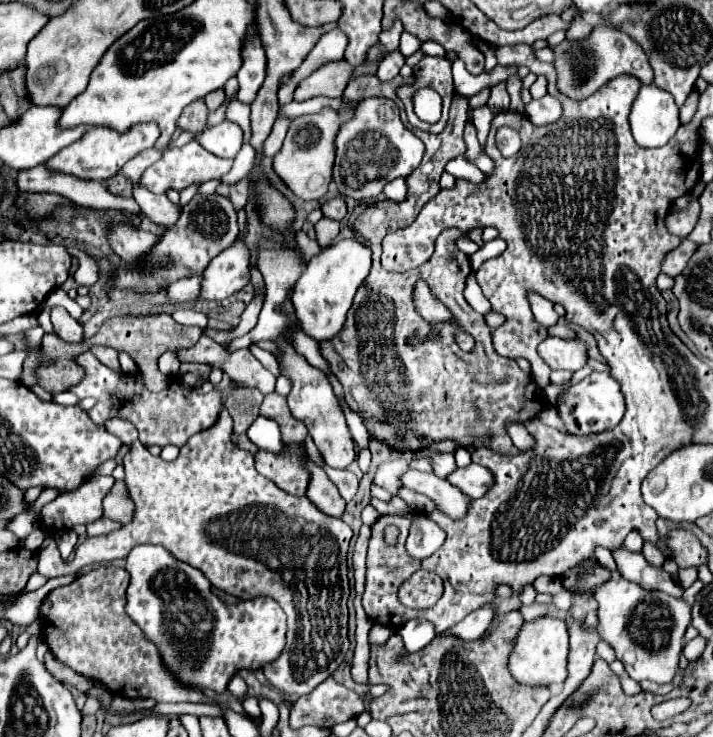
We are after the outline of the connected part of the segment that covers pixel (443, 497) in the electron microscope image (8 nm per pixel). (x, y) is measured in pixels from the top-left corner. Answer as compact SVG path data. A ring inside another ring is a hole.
M409 469L399 477L399 481L403 487L427 495L451 519L465 517L469 497L463 495L457 487L453 487L447 479L435 477L435 473L421 473Z

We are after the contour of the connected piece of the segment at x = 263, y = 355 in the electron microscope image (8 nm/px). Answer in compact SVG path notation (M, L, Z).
M251 345L249 349L251 349L251 353L253 353L261 363L263 363L263 367L265 367L265 369L269 369L275 377L279 377L279 375L281 375L281 373L279 373L279 361L277 361L269 351L263 351L263 349L259 349L257 345Z

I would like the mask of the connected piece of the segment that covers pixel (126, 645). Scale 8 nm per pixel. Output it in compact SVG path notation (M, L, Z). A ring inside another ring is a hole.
M101 565L97 569L91 569L89 573L81 575L77 581L65 587L53 589L39 609L39 619L43 625L43 637L53 651L53 655L75 669L77 673L87 675L89 679L97 679L109 687L113 695L129 697L129 699L155 699L159 703L207 703L207 705L219 705L211 701L201 689L195 689L191 685L181 683L169 669L163 665L163 657L159 657L159 649L147 637L143 637L143 631L131 621L131 617L125 613L125 589L129 585L129 573L125 569L113 567L113 565Z

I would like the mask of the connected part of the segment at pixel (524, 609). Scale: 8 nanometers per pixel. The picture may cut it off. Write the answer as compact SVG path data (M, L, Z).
M533 603L533 605L530 605L530 607L522 605L519 612L525 621L533 621L541 616L547 615L549 608L544 604Z

